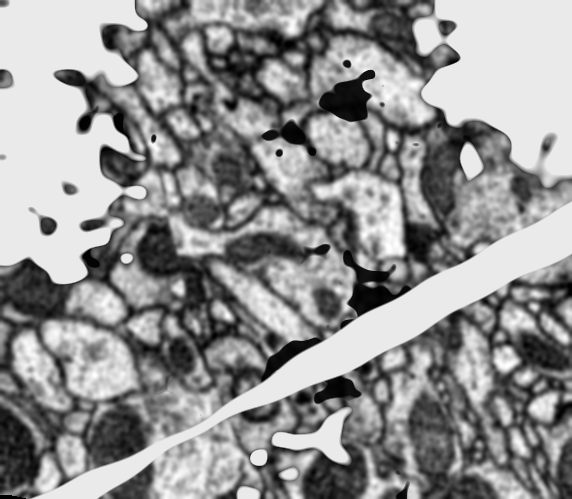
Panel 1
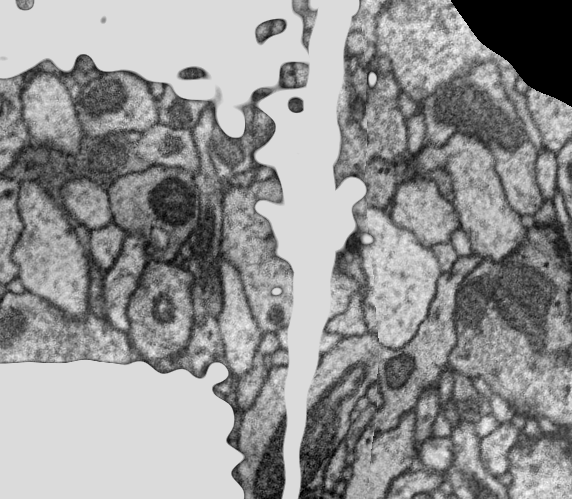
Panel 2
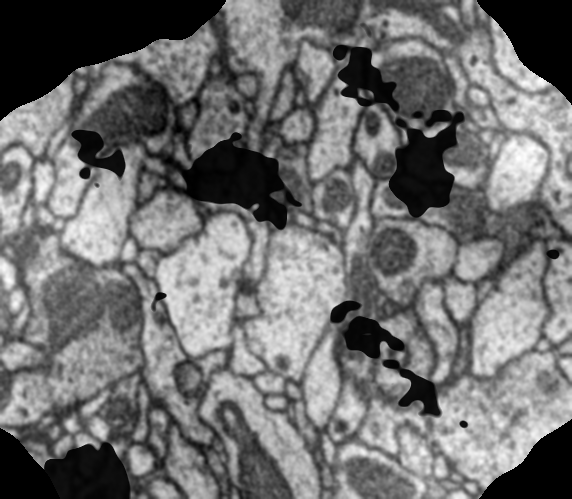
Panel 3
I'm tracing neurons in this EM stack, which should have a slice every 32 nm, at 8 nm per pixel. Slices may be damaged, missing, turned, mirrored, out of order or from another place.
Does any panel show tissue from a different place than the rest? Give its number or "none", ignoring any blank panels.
none

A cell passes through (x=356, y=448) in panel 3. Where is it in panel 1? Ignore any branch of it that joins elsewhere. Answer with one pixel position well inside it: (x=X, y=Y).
(x=335, y=483)

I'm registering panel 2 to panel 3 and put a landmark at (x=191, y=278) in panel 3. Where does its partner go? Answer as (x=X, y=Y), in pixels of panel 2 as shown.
(x=405, y=272)

